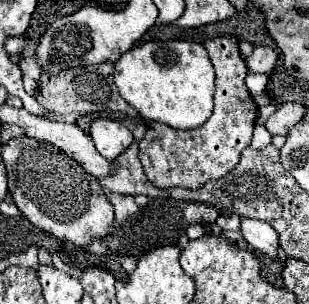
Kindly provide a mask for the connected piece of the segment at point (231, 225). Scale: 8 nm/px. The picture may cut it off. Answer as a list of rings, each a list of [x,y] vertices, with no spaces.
[[[220,214],[216,224],[222,230],[240,230],[240,218],[236,214]]]

